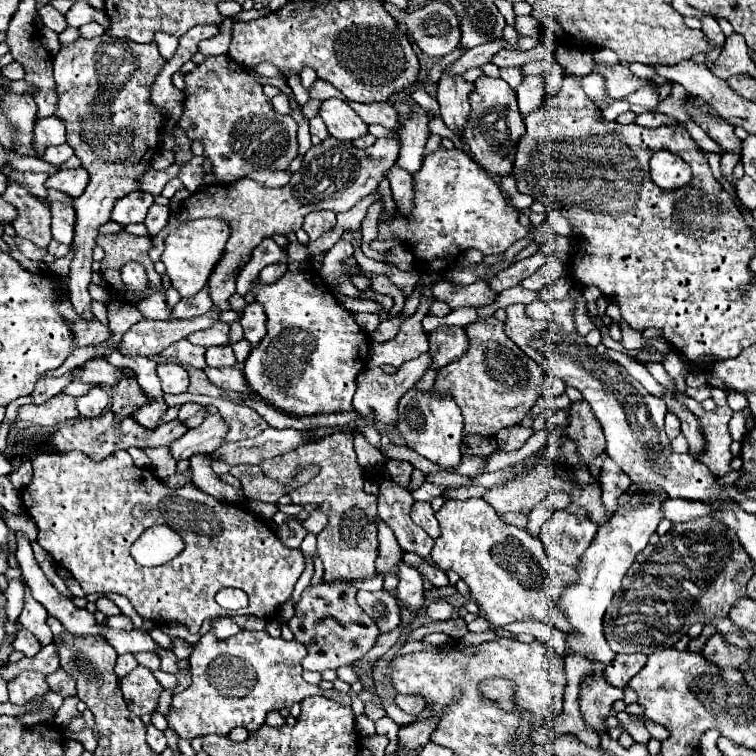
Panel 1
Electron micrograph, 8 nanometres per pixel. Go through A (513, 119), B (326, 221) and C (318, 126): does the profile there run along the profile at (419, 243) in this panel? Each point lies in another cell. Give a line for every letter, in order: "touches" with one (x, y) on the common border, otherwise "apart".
A: touches (480, 166)
B: apart
C: apart

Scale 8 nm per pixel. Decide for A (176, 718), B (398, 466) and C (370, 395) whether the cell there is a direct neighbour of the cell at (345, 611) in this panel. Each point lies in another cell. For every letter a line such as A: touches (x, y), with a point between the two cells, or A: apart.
A: touches (304, 648)
B: apart
C: apart

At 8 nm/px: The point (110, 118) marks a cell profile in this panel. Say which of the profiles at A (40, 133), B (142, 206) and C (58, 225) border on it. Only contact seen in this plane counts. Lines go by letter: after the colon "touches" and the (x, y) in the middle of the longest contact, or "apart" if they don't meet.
A: touches (63, 125)
B: touches (120, 197)
C: touches (74, 225)

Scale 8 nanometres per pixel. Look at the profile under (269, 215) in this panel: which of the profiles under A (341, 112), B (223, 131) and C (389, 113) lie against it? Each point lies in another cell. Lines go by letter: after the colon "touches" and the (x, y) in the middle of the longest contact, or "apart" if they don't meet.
A: touches (340, 139)
B: touches (232, 182)
C: touches (396, 114)

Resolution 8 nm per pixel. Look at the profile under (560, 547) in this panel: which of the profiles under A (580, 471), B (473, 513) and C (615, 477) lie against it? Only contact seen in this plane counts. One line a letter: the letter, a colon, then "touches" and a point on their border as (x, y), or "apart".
A: touches (592, 521)
B: touches (553, 556)
C: apart

